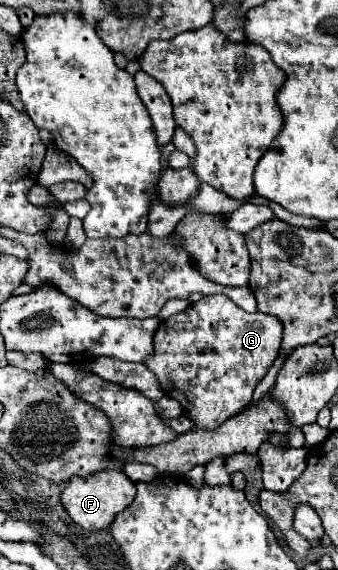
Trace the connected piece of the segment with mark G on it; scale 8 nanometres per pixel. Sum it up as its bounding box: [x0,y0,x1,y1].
[142,293,282,431]

